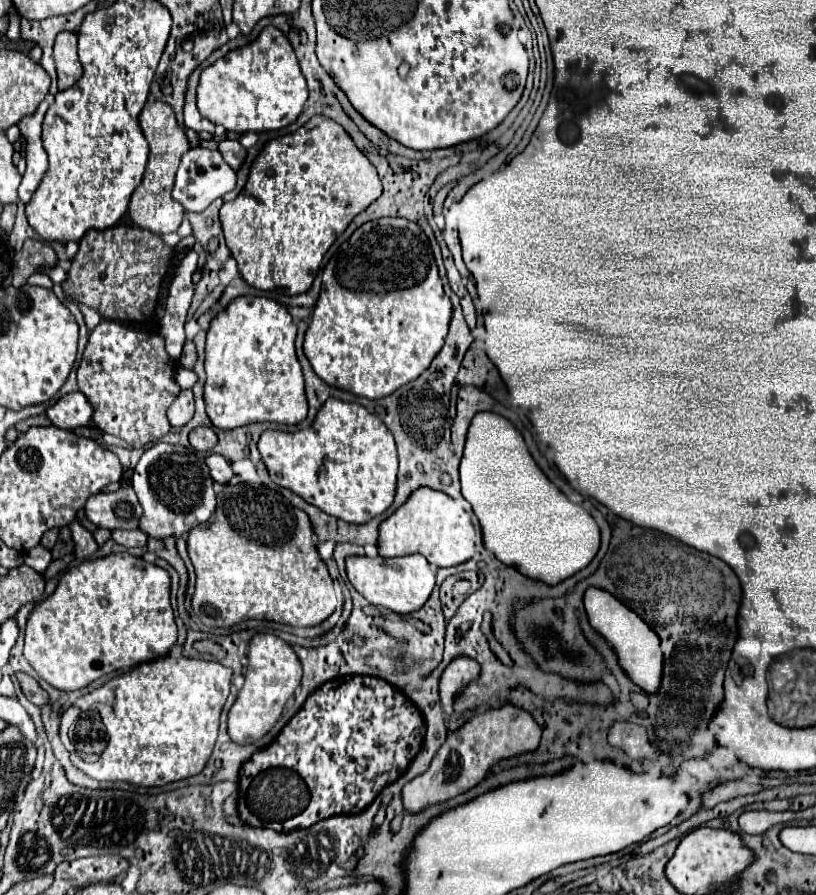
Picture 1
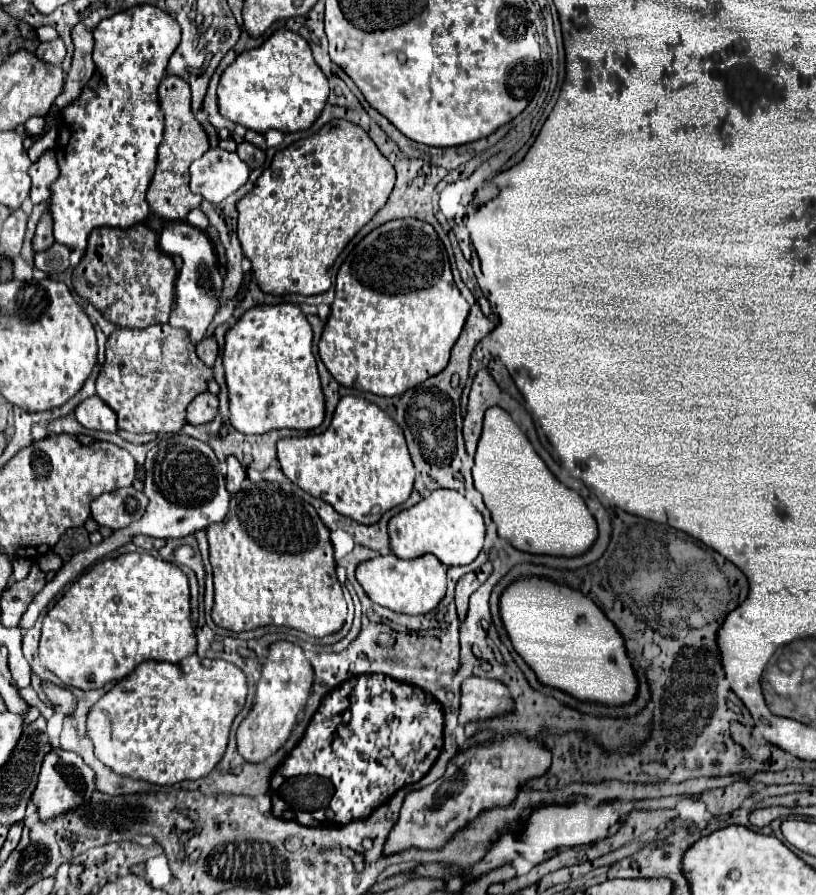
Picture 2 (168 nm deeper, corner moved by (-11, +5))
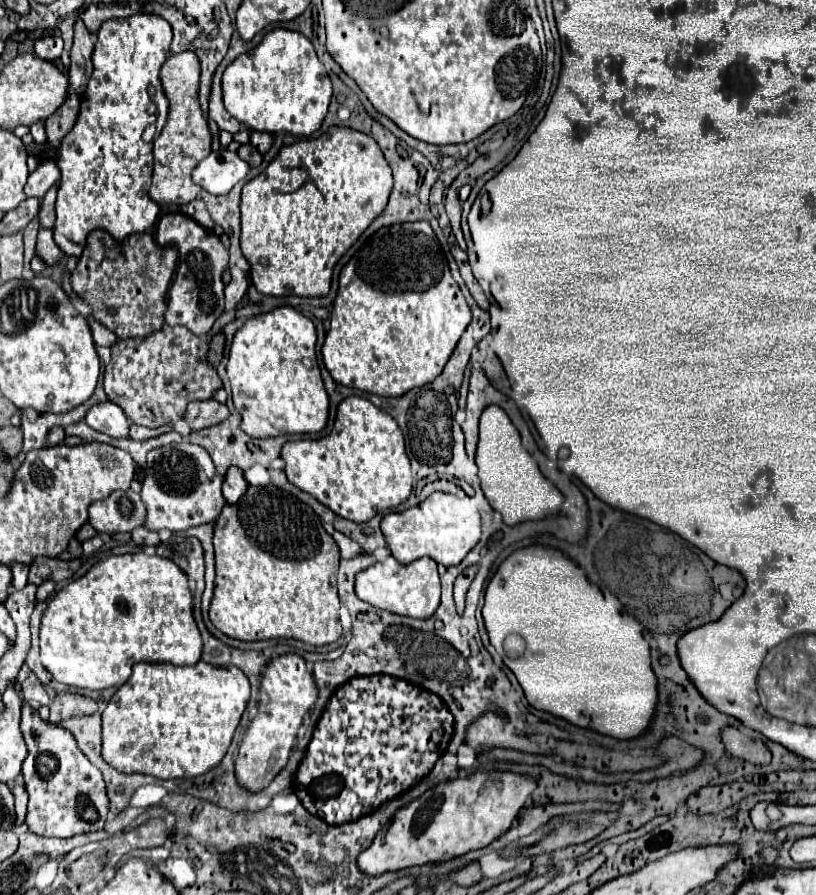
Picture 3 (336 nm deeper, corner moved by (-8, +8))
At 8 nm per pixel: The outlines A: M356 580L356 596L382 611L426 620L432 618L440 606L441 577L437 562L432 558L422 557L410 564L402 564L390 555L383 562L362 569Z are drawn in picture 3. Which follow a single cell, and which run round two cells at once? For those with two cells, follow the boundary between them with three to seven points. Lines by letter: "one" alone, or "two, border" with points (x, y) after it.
A: one

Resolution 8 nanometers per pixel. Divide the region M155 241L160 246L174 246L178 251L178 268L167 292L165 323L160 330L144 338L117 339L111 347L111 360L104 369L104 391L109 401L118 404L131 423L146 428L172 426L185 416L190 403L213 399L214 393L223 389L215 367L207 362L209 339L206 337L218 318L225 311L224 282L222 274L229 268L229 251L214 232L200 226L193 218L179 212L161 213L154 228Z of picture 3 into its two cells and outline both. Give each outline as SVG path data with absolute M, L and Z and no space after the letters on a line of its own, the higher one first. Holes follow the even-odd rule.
M162 212L154 233L160 246L174 246L178 251L178 268L167 292L165 323L185 327L196 336L207 336L212 324L225 311L222 274L229 268L229 251L214 232L179 212Z
M166 323L160 330L144 338L117 339L111 347L112 359L105 365L104 391L109 401L122 408L131 423L151 429L164 425L172 426L185 416L190 403L213 399L214 393L223 389L217 370L207 362L207 351L209 339L206 336L196 336L185 327L171 327Z

